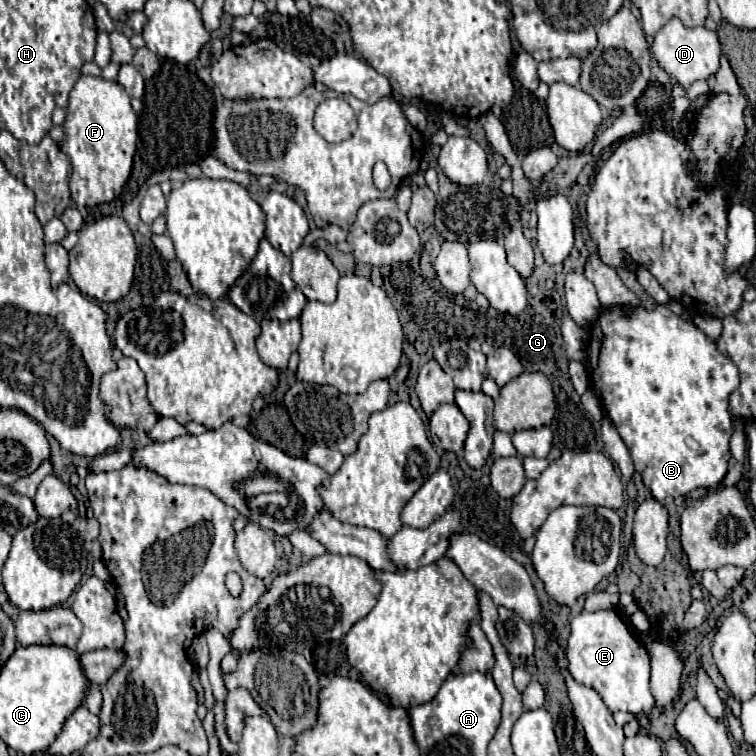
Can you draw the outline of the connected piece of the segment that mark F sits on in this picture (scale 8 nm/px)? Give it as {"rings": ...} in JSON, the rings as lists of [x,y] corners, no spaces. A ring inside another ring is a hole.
{"rings":[[[80,76],[70,92],[64,132],[66,142],[62,152],[70,156],[74,166],[70,176],[72,200],[78,206],[98,206],[113,201],[130,176],[138,140],[138,116],[130,106],[130,96],[118,82]]]}

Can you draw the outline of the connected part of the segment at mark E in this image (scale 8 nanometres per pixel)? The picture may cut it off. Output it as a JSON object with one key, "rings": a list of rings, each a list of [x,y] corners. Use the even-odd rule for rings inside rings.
{"rings":[[[582,610],[580,616],[576,616],[570,622],[570,638],[568,638],[568,648],[566,648],[566,656],[568,656],[568,670],[572,672],[574,680],[586,686],[592,686],[604,700],[604,704],[608,706],[610,712],[630,712],[634,716],[642,716],[642,714],[650,714],[652,708],[656,706],[656,700],[650,692],[650,656],[646,652],[646,648],[636,640],[636,636],[630,632],[628,624],[618,616],[616,610],[600,610],[600,612],[586,612]]]}

